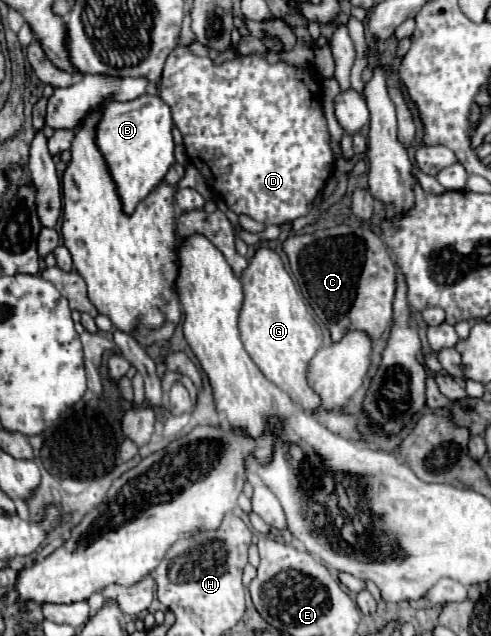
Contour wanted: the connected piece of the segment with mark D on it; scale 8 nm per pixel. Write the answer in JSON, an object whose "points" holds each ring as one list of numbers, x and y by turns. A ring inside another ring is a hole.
{"points":[[178,46,172,50,172,54,166,60,164,72,162,72,162,92,160,98,170,106,172,110,172,118,178,126,178,130,184,136,184,146,190,158,190,164,194,164,198,168,198,172,202,174,202,178,206,180,206,184,210,186,210,190,218,192,224,200,226,206,230,210,234,210,236,214,246,214,252,220,270,226,270,224,282,224,282,222,292,222,300,216,308,214,308,204,314,202,314,198,322,192,326,180,332,176,334,172,334,154,330,150,330,134,328,134,328,126,326,126,326,118,320,110,320,84,316,82,316,108,310,106,312,104,312,90,310,90,310,80,312,78,312,70,310,68,296,68,284,62,278,64,270,64,266,62,264,56,256,56,256,54,248,54,242,58,234,58,230,62,224,62,222,66,214,66,210,58,198,58,194,54,188,52,186,46]]}

